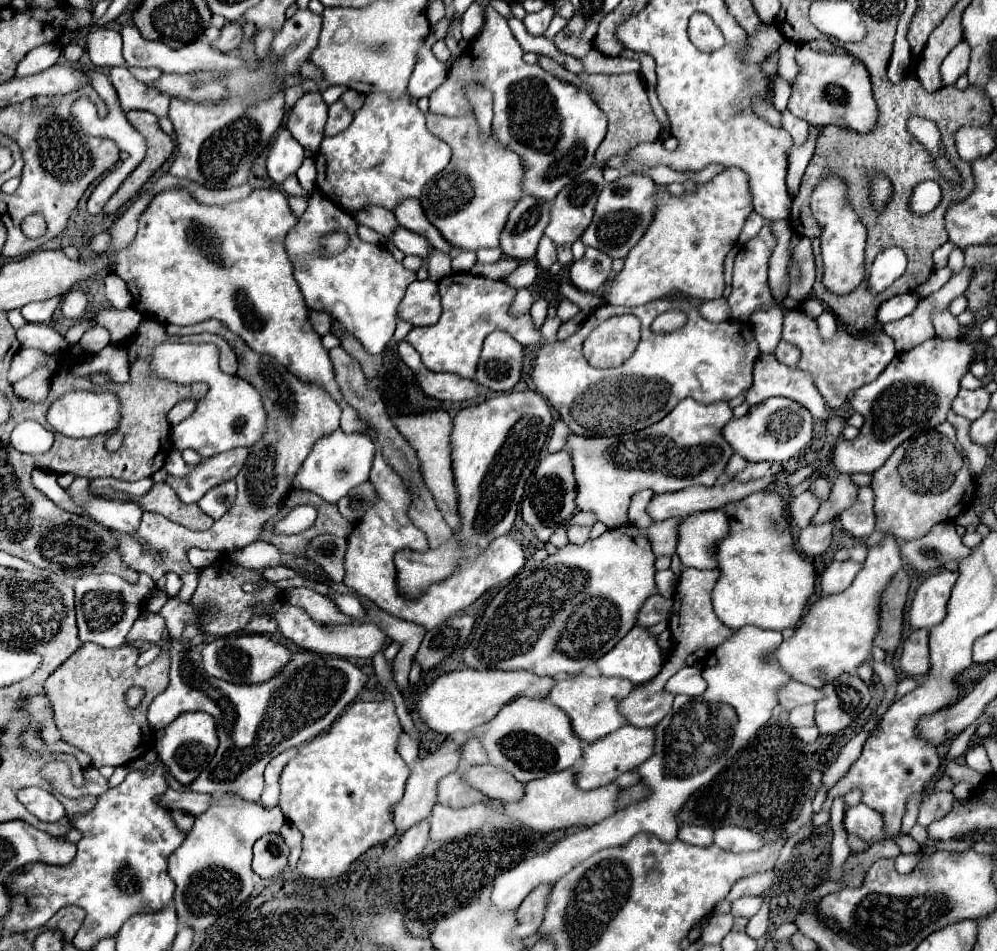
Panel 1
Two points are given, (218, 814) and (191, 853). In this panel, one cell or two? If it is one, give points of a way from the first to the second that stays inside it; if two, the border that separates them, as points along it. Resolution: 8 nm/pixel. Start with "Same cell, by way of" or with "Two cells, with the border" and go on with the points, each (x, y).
Same cell, by way of (211, 838)

